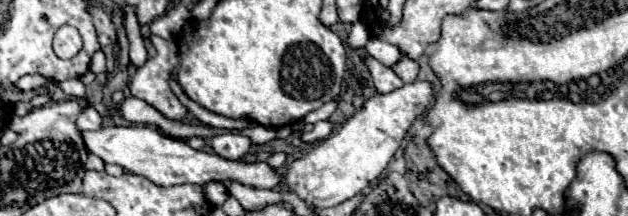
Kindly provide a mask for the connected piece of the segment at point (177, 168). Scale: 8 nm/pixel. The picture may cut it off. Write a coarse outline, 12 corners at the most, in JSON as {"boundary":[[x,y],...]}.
{"boundary":[[147,126],[81,132],[105,164],[157,186],[275,188],[267,162],[193,150]]}

